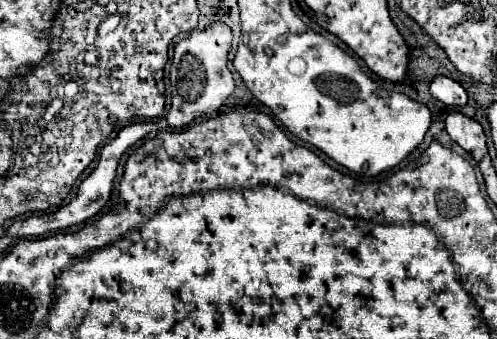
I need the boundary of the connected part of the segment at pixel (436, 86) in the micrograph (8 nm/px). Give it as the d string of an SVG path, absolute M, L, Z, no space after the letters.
M446 76L434 78L434 82L430 84L430 94L436 100L440 100L442 104L448 104L448 106L464 106L466 100L468 100L462 84L458 84L452 78L446 78Z

